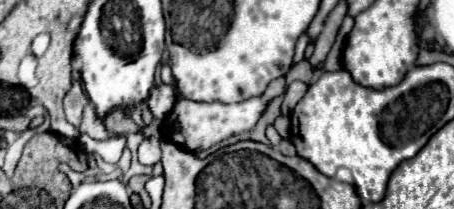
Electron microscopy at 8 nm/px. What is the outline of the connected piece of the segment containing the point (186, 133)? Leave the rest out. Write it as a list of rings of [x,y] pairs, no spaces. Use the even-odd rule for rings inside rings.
[[[273,80],[267,90],[261,94],[261,96],[255,96],[251,100],[243,100],[243,102],[237,102],[237,104],[199,104],[199,102],[193,102],[193,100],[183,100],[179,94],[177,94],[177,100],[175,100],[175,106],[171,110],[171,114],[167,116],[165,120],[165,132],[169,134],[169,138],[179,144],[181,148],[189,150],[189,152],[203,152],[207,148],[211,148],[213,144],[221,142],[223,138],[229,138],[233,134],[241,134],[241,132],[249,132],[253,130],[253,126],[259,122],[263,110],[267,108],[267,104],[275,98],[275,96],[281,96],[285,92],[285,82],[283,80]],[[173,120],[179,120],[179,130],[175,132],[171,128],[171,122]]]

